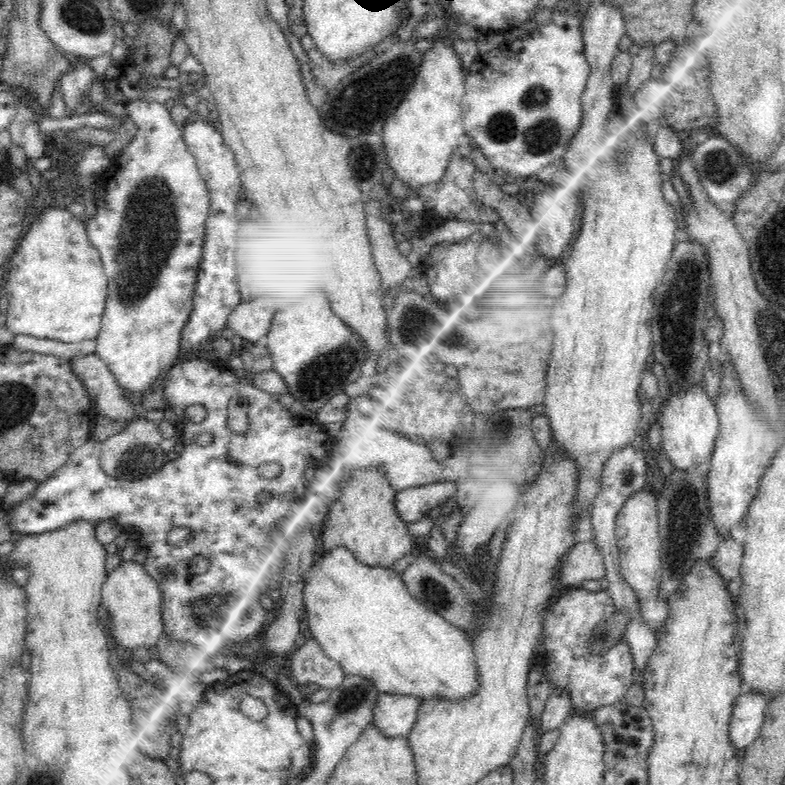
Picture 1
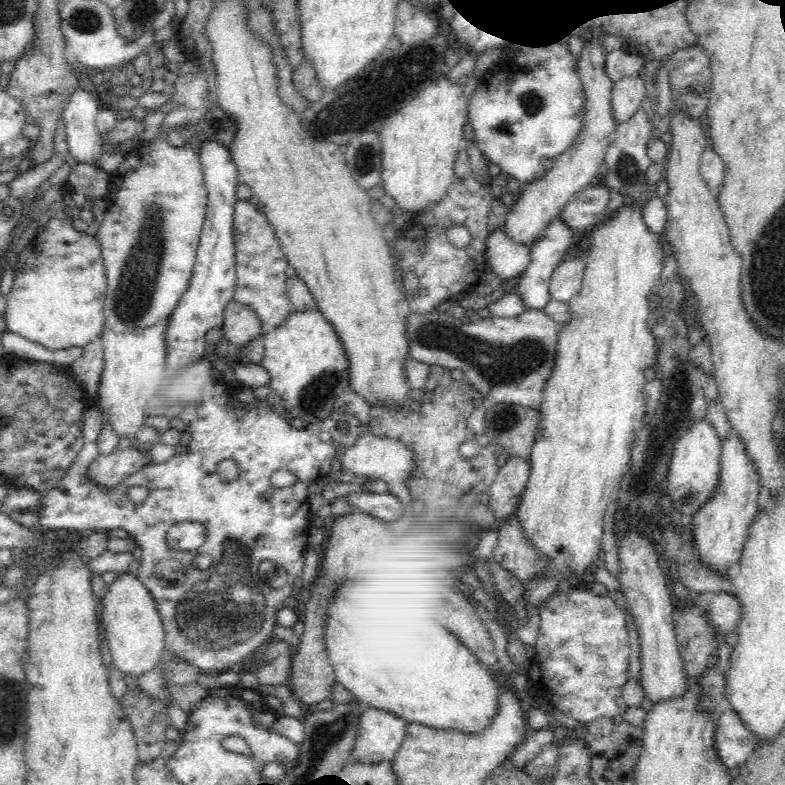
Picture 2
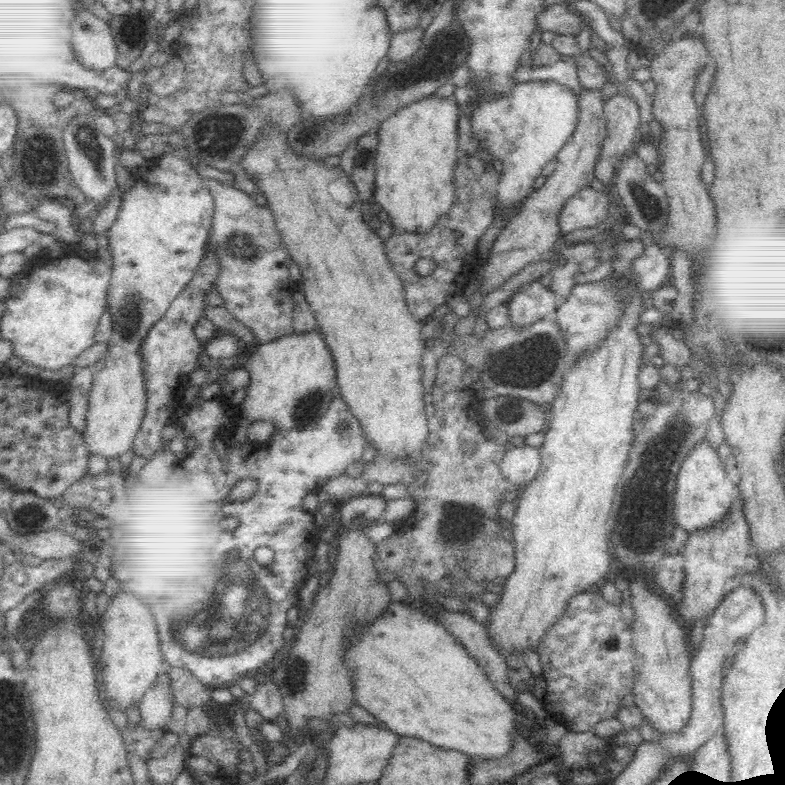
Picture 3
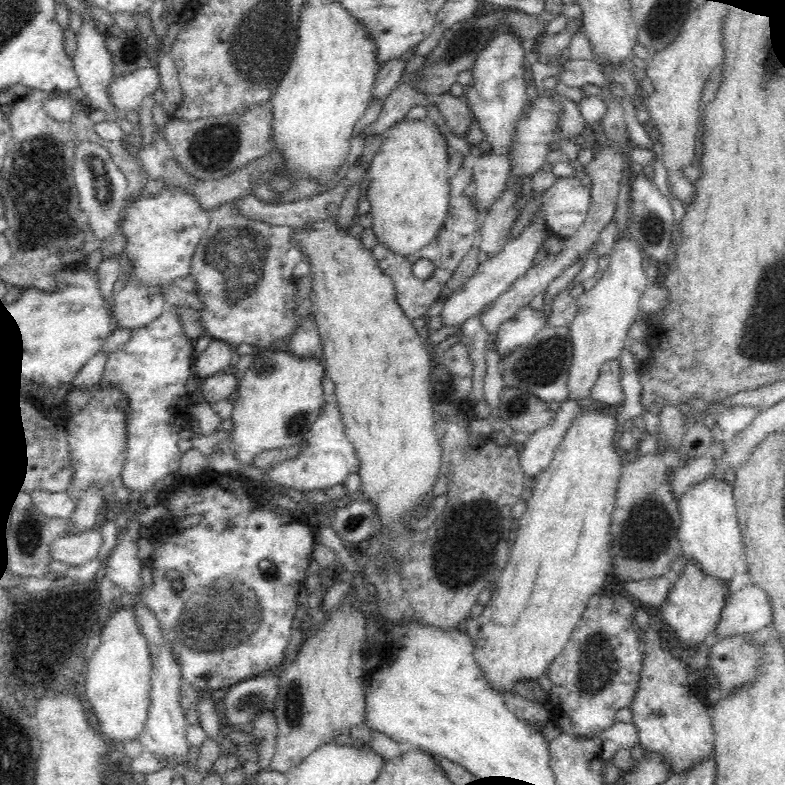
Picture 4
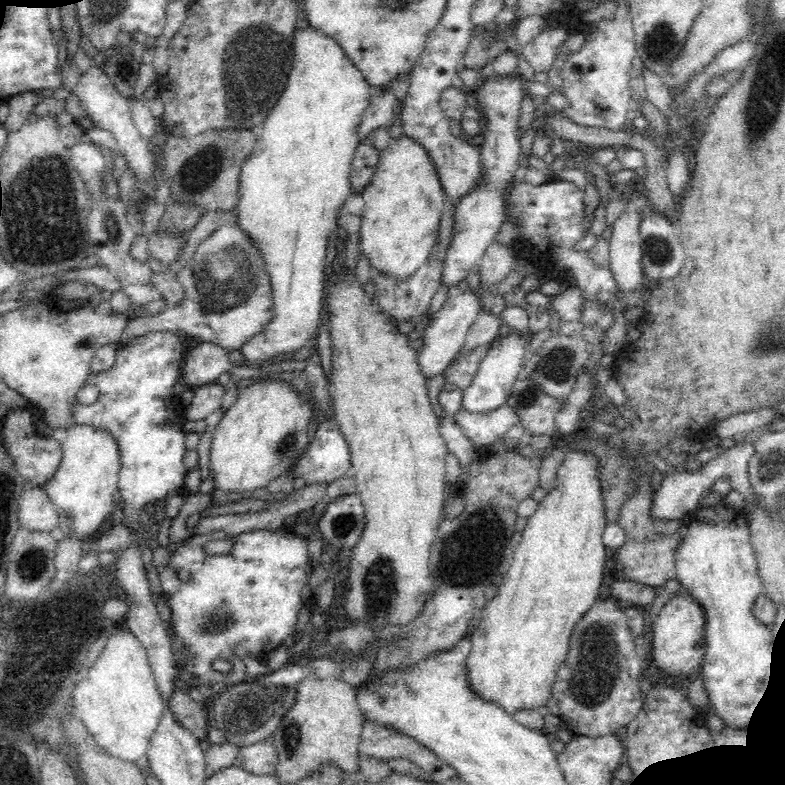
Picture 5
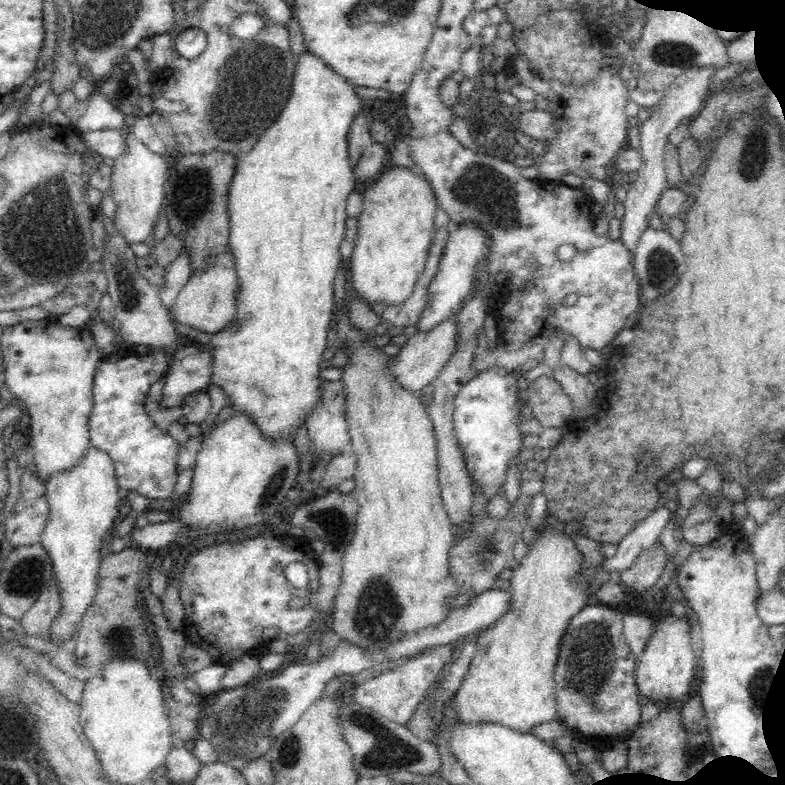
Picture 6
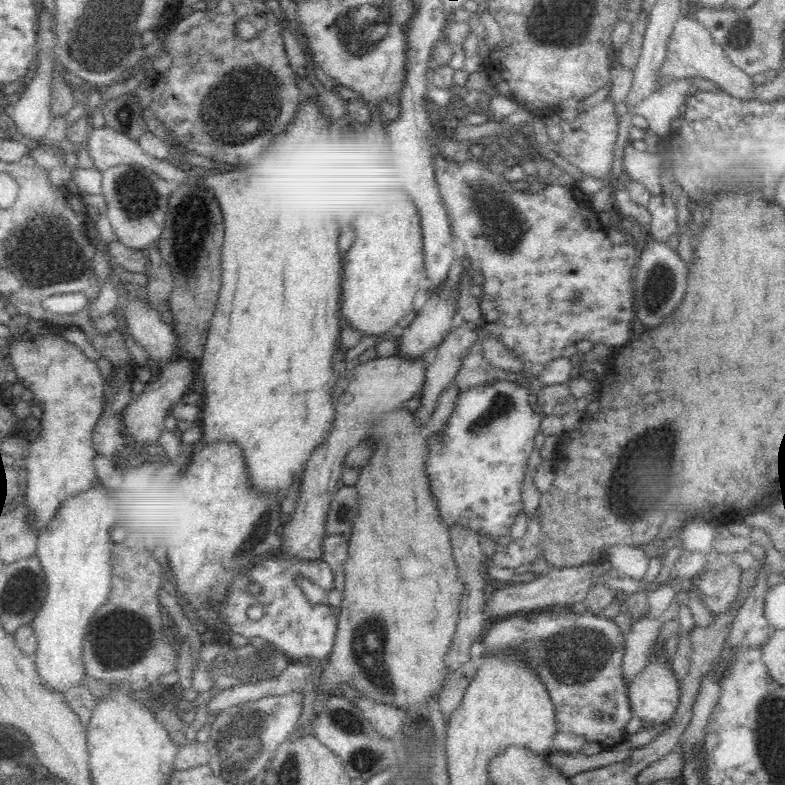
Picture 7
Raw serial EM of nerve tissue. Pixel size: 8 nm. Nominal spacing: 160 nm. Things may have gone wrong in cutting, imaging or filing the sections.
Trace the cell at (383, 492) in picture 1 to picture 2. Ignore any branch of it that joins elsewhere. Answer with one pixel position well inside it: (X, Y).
(360, 550)

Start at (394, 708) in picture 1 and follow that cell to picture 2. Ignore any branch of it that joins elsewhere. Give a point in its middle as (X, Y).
(378, 735)

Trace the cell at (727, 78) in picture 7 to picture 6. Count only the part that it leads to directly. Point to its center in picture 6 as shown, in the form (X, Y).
(679, 37)

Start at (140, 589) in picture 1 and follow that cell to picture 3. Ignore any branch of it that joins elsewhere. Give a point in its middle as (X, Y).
(130, 660)

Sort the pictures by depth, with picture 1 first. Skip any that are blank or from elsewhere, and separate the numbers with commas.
1, 2, 3, 4, 5, 6, 7

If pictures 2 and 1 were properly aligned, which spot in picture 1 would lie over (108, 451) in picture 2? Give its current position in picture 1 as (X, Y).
(106, 454)

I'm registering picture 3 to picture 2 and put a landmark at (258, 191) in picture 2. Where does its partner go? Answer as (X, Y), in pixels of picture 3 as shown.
(258, 191)

